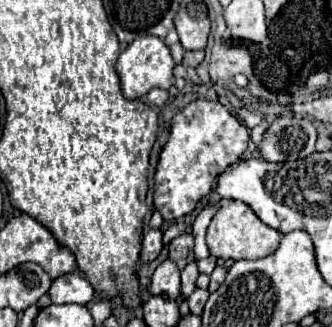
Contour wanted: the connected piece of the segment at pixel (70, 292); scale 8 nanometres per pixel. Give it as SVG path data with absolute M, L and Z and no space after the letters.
M67 273L53 281L49 289L49 297L57 305L67 305L67 303L87 305L93 301L95 291L87 281L87 277L83 277L81 273Z

